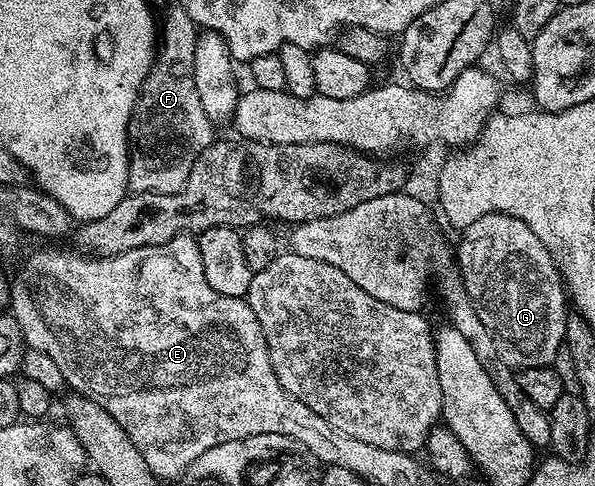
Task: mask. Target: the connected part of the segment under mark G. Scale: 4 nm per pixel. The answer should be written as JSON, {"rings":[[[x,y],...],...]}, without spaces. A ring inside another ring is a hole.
{"rings":[[[491,213],[482,215],[482,219],[474,219],[474,223],[470,223],[470,227],[466,227],[459,237],[460,277],[478,317],[493,336],[501,362],[513,371],[539,365],[551,366],[556,360],[556,353],[564,345],[570,312],[564,278],[552,252],[544,246],[542,239],[538,239],[538,235],[534,235],[534,231],[530,231],[526,223],[522,223],[522,219],[514,219],[505,213]]]}

